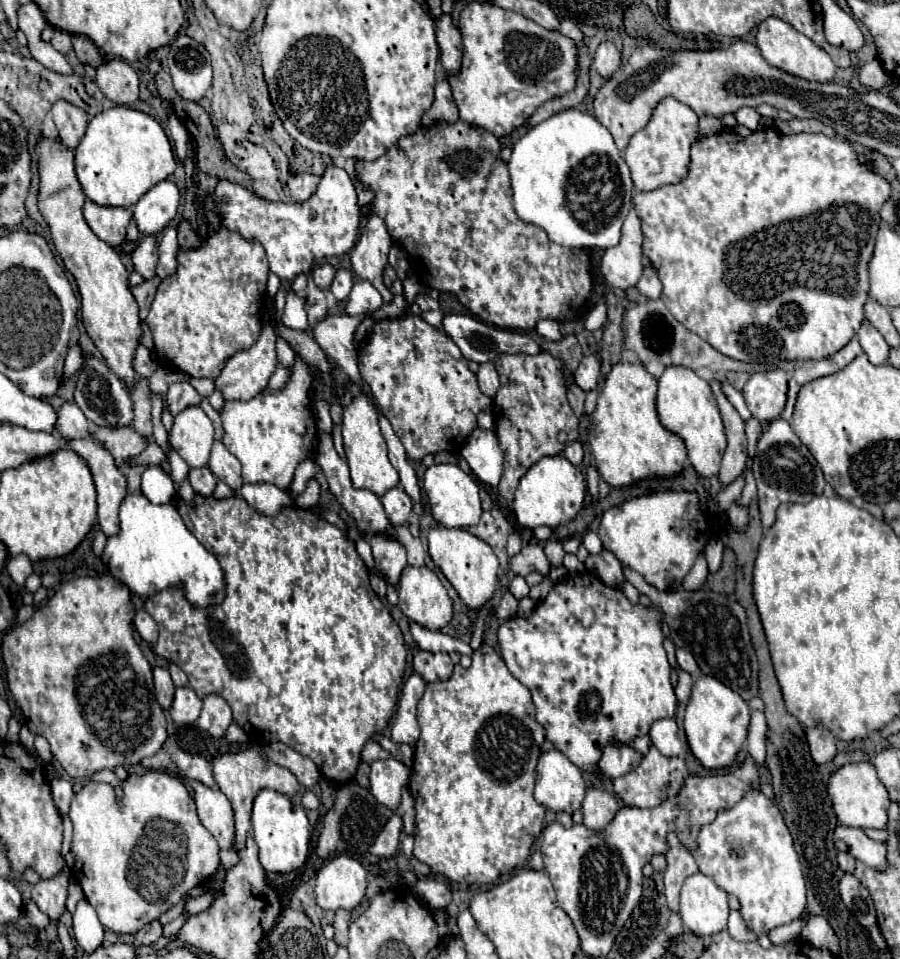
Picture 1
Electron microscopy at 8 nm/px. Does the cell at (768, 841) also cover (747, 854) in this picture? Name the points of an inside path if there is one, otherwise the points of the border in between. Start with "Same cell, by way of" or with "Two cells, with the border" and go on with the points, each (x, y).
Same cell, by way of (758, 844)

